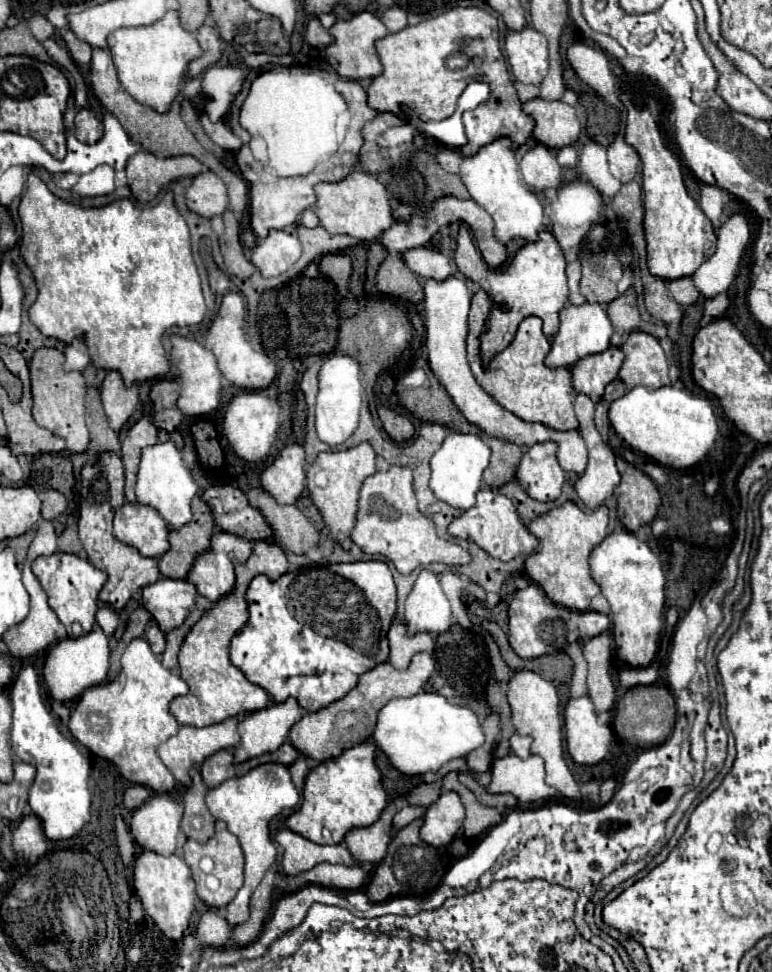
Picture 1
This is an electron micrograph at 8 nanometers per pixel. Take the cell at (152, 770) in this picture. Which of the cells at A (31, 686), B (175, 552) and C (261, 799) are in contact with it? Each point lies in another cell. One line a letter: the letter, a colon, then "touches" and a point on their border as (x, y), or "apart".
A: touches (76, 740)
B: apart
C: apart

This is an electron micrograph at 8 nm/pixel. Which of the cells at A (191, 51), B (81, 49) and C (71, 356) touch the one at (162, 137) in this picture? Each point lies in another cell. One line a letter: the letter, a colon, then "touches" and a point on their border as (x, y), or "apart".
A: touches (133, 97)
B: touches (91, 57)
C: apart

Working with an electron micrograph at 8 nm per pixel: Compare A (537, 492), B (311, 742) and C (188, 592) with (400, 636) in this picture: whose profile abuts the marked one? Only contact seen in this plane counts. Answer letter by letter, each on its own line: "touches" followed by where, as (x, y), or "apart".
A: apart
B: touches (410, 660)
C: apart

